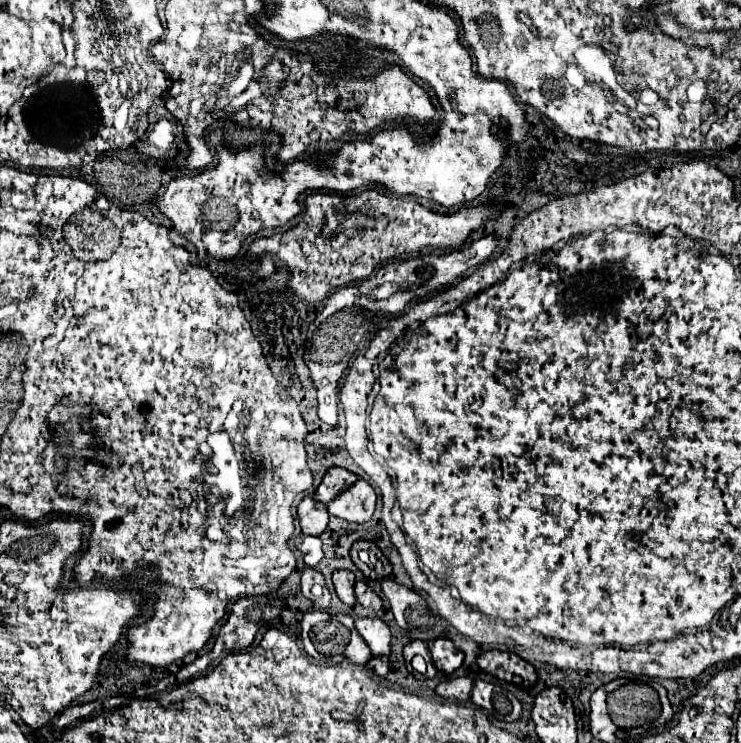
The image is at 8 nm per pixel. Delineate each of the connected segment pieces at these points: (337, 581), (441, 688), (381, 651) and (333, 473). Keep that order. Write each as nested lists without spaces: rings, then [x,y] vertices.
[[[335,570],[333,572],[333,586],[335,586],[335,592],[337,596],[353,606],[355,604],[355,592],[353,592],[353,586],[355,586],[355,574],[349,572],[349,570]]]
[[[463,676],[463,678],[449,678],[449,680],[441,682],[435,688],[435,692],[443,698],[453,698],[453,700],[459,700],[459,702],[467,702],[469,694],[471,694],[471,688],[473,688],[473,680]]]
[[[357,618],[355,628],[371,648],[373,656],[387,656],[391,652],[391,630],[381,618]]]
[[[329,468],[323,476],[323,482],[319,484],[319,488],[315,490],[315,500],[317,502],[331,502],[337,494],[341,494],[345,488],[349,488],[351,484],[357,482],[357,476],[345,468]]]

